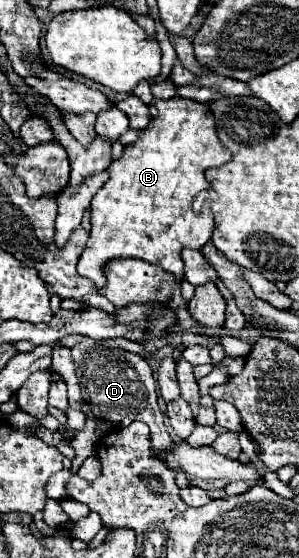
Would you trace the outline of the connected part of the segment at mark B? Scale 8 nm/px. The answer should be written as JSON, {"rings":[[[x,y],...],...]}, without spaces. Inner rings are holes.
{"rings":[[[169,98],[155,100],[157,114],[151,118],[149,126],[139,134],[137,142],[125,146],[123,156],[113,160],[109,166],[109,182],[95,194],[91,202],[91,236],[81,254],[77,270],[81,276],[95,282],[95,286],[105,286],[103,264],[113,258],[141,258],[151,264],[159,264],[163,270],[175,274],[175,278],[183,278],[183,262],[181,250],[187,246],[205,246],[211,238],[213,230],[213,214],[199,212],[195,214],[191,208],[193,196],[197,192],[209,188],[205,178],[205,170],[211,166],[219,166],[231,160],[231,152],[219,142],[215,118],[207,104],[193,102],[189,98]]]}

